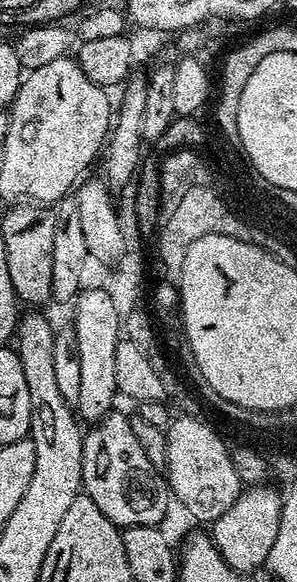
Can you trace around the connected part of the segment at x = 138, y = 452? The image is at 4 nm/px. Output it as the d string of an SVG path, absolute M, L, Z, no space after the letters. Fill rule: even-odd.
M109 413L84 431L82 449L82 491L110 517L115 527L160 527L168 515L170 492L165 476L150 465L138 437L134 437L131 418Z

